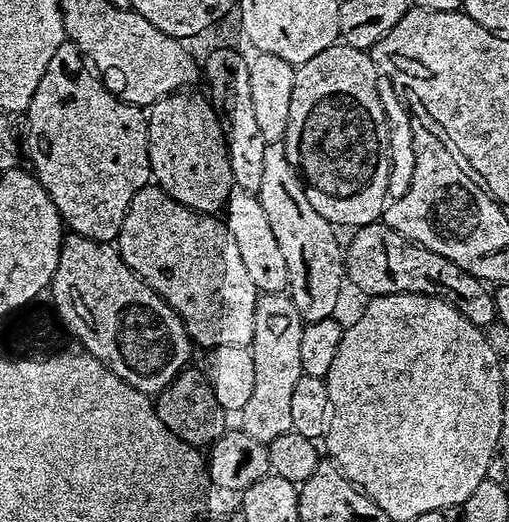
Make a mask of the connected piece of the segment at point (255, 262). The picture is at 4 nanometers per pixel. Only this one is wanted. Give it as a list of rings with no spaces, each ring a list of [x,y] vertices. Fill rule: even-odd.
[[[234,189],[228,202],[223,207],[225,227],[235,236],[235,245],[239,247],[239,256],[251,276],[251,284],[263,294],[283,294],[288,291],[289,277],[287,264],[275,240],[275,232],[271,232],[271,224],[267,221],[267,212],[263,212],[263,204],[256,194],[248,194],[246,190]]]

